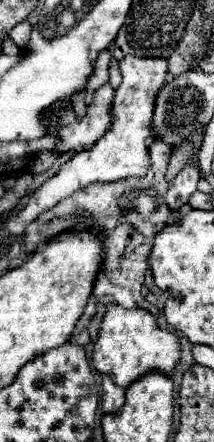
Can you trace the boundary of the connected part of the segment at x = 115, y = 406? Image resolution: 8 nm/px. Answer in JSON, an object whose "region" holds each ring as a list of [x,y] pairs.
{"region":[[[102,375],[102,409],[104,409],[104,413],[120,411],[124,401],[126,401],[124,389],[114,385],[114,381],[108,375]]]}

